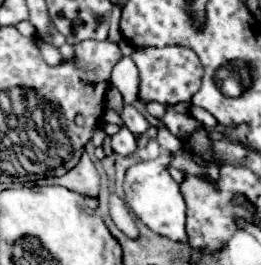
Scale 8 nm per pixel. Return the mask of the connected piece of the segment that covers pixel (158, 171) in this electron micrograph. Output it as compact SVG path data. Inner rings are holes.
M160 155L158 159L152 161L140 161L136 165L132 165L126 171L126 179L124 179L124 193L126 193L126 203L128 207L134 211L134 215L146 225L150 227L154 233L164 235L176 243L188 243L186 237L186 203L184 197L178 189L178 183L170 177L166 165L170 163L170 155Z

